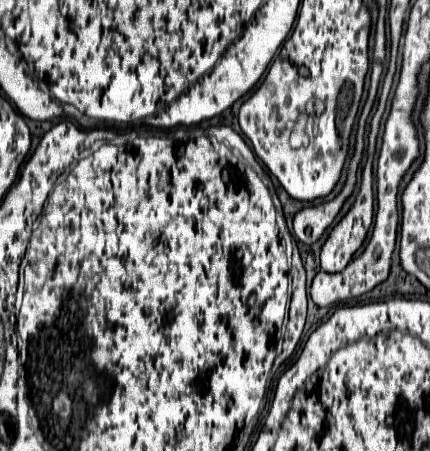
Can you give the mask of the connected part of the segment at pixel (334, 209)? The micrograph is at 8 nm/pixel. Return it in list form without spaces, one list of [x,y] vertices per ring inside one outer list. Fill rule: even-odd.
[[[344,186],[342,192],[336,194],[332,200],[312,204],[312,206],[306,206],[300,212],[296,212],[296,216],[292,220],[294,236],[304,244],[314,244],[326,232],[326,228],[330,228],[334,224],[334,218],[340,212],[348,194],[350,194],[350,188]]]

